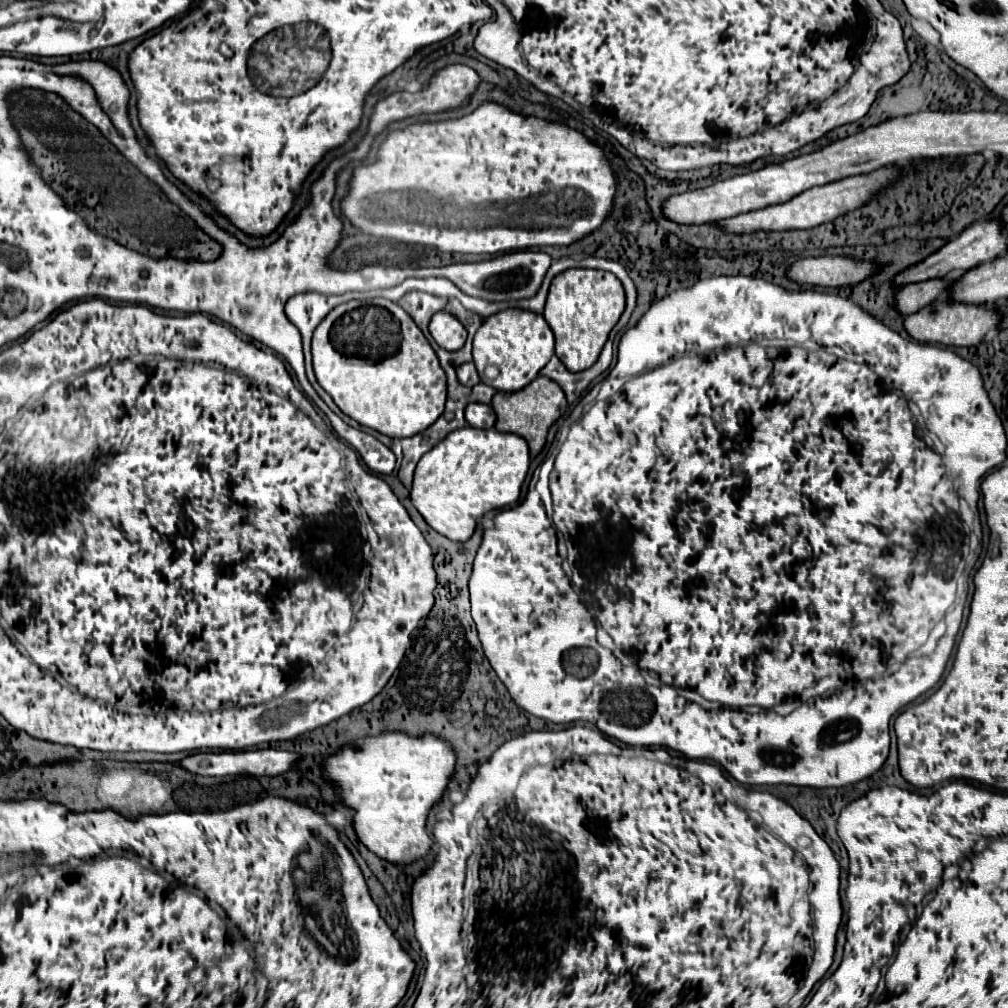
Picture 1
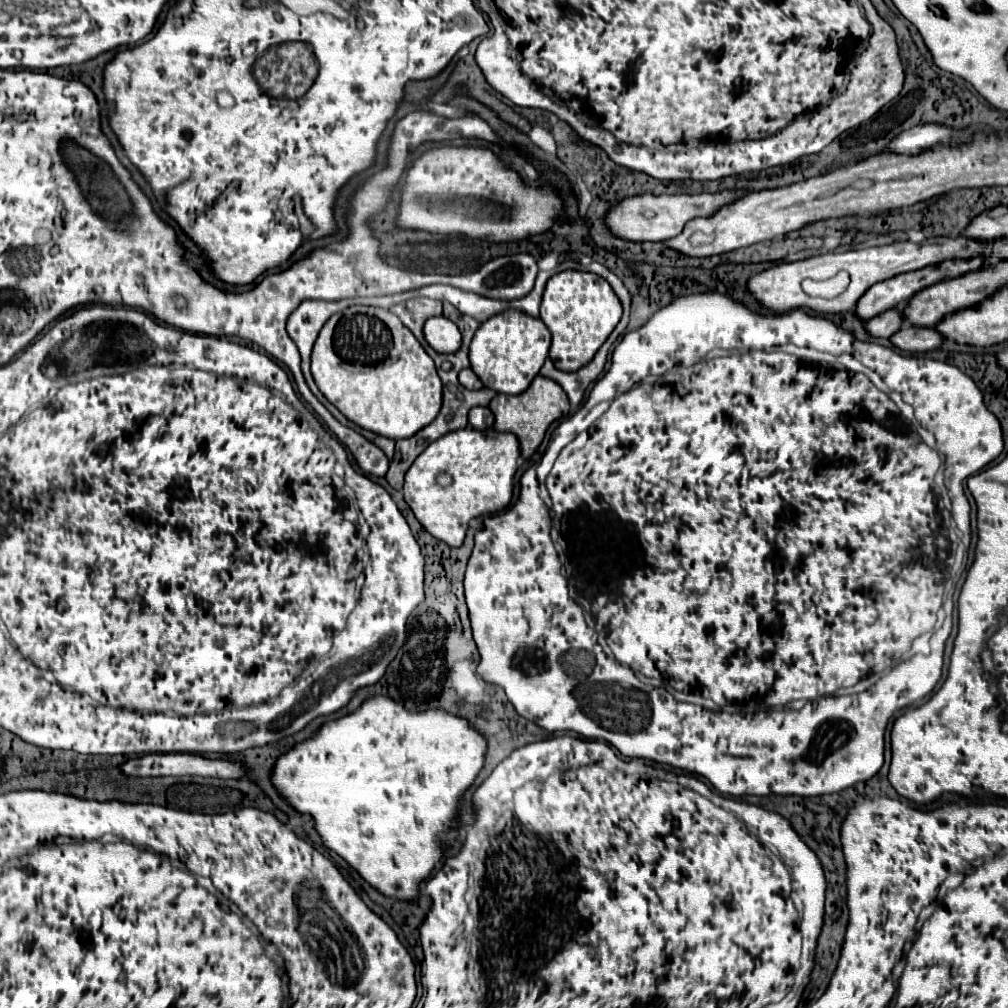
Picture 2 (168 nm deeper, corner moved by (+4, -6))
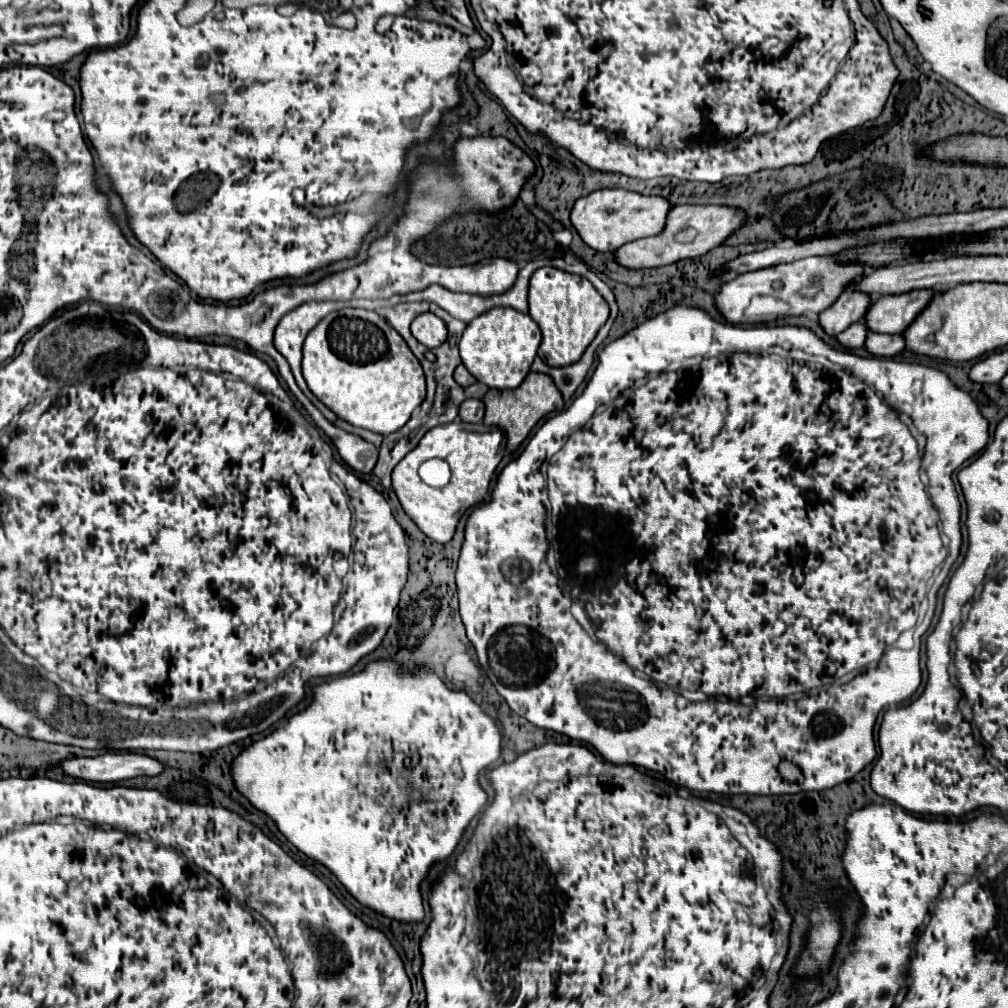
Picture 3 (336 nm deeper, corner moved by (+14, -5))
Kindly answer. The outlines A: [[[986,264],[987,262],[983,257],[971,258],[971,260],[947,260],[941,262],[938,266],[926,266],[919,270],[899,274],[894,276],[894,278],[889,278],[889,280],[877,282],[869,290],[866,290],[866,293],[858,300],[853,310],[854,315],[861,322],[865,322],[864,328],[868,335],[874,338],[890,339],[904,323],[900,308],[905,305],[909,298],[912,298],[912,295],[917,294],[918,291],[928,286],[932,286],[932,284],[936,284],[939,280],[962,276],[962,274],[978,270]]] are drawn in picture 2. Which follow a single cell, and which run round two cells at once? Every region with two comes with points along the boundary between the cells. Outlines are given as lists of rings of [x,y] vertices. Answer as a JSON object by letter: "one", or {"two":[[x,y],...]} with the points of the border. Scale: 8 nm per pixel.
{"A":{"two":[[899,308],[894,306],[886,309],[870,317],[865,322]]}}

